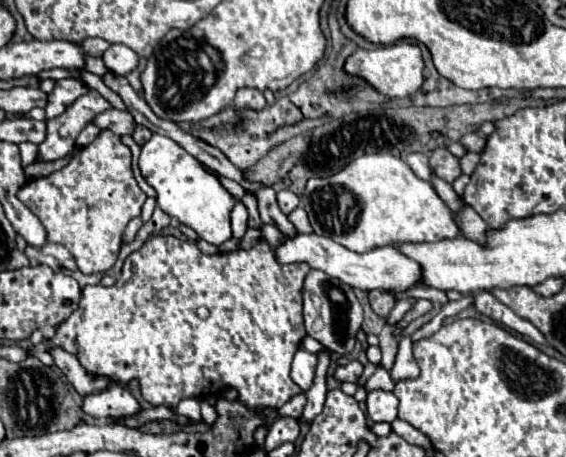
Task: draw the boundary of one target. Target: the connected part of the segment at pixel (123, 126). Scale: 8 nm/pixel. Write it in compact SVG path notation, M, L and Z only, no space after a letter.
M108 109L104 113L98 113L92 119L92 123L116 135L130 135L134 129L134 117L128 111L118 111L118 109Z

